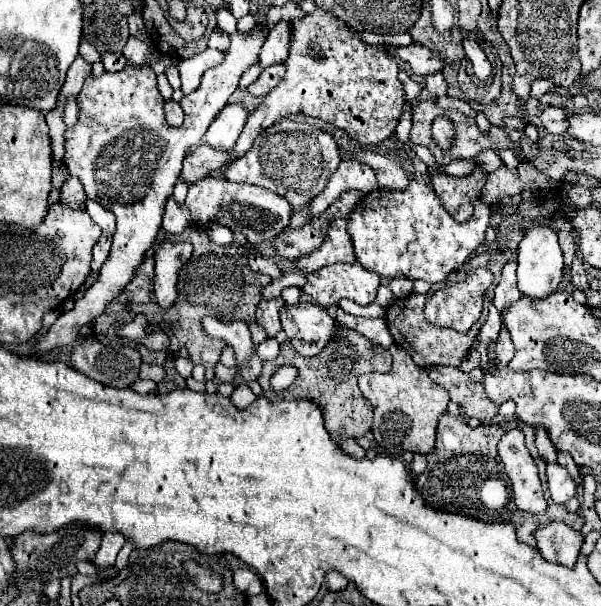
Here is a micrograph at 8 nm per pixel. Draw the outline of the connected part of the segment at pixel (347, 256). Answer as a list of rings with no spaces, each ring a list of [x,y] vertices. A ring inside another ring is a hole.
[[[334,219],[330,223],[326,239],[318,247],[318,251],[302,255],[300,259],[294,261],[294,265],[296,265],[296,269],[300,269],[302,273],[308,275],[308,273],[314,273],[314,271],[318,271],[326,265],[354,263],[354,261],[356,261],[356,257],[354,257],[350,235],[346,231],[346,221],[344,219]]]

